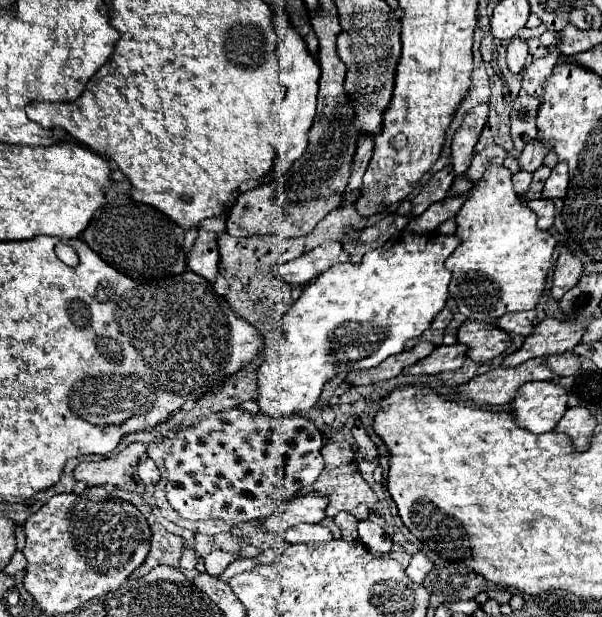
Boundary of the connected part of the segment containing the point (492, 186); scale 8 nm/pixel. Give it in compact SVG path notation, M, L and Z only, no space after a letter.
M489 166L483 178L471 186L465 204L455 216L455 236L461 240L461 244L445 260L447 270L451 270L453 274L453 280L449 284L451 298L457 302L457 308L465 318L479 322L493 322L507 312L533 310L545 288L545 278L551 268L551 258L555 250L553 236L549 232L537 230L535 212L517 198L511 186L511 176L513 174L505 166Z

